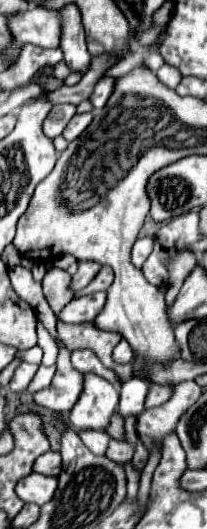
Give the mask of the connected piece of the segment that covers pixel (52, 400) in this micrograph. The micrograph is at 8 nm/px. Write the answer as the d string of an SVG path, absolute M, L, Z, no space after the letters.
M54 338L54 342L60 350L58 362L56 362L56 374L48 388L34 394L34 400L36 400L36 404L46 406L54 412L68 414L68 410L74 406L74 402L78 402L78 398L82 394L84 374L80 374L70 364L70 354L68 354L66 346L62 346L62 342L58 342L58 338Z

